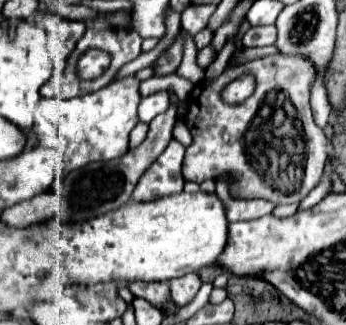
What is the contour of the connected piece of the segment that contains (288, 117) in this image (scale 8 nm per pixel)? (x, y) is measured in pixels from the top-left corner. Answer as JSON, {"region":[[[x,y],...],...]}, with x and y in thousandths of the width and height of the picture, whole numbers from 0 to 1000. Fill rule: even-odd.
{"region":[[[801,163],[783,175],[679,200],[616,249],[575,249],[546,292],[546,348],[535,385],[558,415],[558,446],[540,452],[535,471],[529,545],[581,563],[604,545],[621,551],[633,532],[668,532],[691,557],[679,575],[679,594],[691,606],[760,606],[789,618],[795,631],[864,625],[870,612],[882,612],[887,594],[928,557],[951,440],[939,409],[905,378],[893,329],[893,280],[910,237],[916,206],[905,206],[905,194],[893,194],[893,182],[882,182],[876,169]],[[697,231],[731,231],[743,243],[737,286],[697,323],[662,323],[645,311],[639,280]]]}

